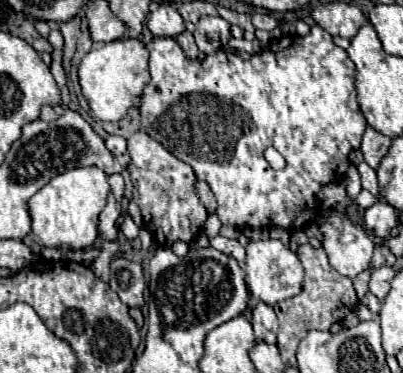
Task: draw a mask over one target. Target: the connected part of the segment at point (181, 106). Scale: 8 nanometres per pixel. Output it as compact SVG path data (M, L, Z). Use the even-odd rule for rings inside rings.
M311 27L307 37L281 37L265 51L251 55L247 61L217 51L199 63L197 69L195 61L185 59L175 39L153 37L153 41L147 43L147 49L151 81L145 85L141 95L141 123L153 139L157 139L177 159L191 165L197 179L211 187L219 203L217 215L221 223L233 227L301 229L313 221L317 215L315 193L321 185L343 177L349 167L349 153L359 149L367 127L357 101L355 65L347 57L345 49L337 47L331 35L319 27ZM267 147L275 147L283 157L287 157L285 169L275 171L265 161L263 153Z

